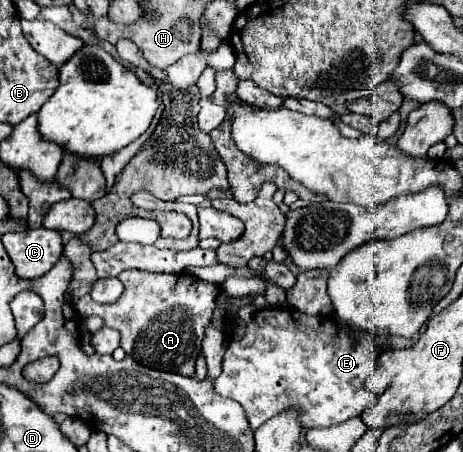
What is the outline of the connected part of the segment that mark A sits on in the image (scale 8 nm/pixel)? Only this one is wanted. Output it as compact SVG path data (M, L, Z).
M123 271L119 279L125 285L125 291L117 303L101 305L87 295L73 305L83 317L99 315L107 327L117 329L121 333L121 347L137 363L193 377L195 359L201 353L203 331L211 321L215 297L221 293L219 285L205 283L187 273Z

